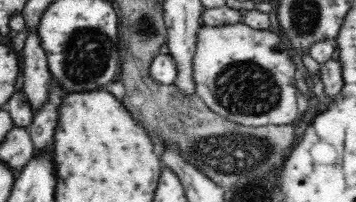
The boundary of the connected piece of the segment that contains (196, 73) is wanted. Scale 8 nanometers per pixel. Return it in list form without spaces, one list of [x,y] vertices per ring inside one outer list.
[[[244,22],[203,25],[191,64],[195,95],[215,114],[239,125],[291,125],[299,113],[292,83],[295,64],[287,53],[282,36],[268,29],[253,30]]]

